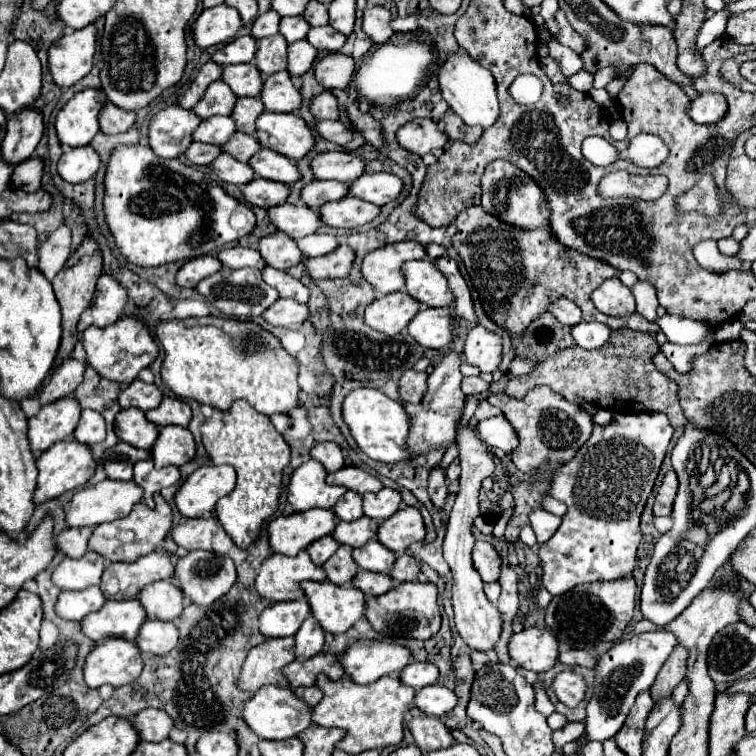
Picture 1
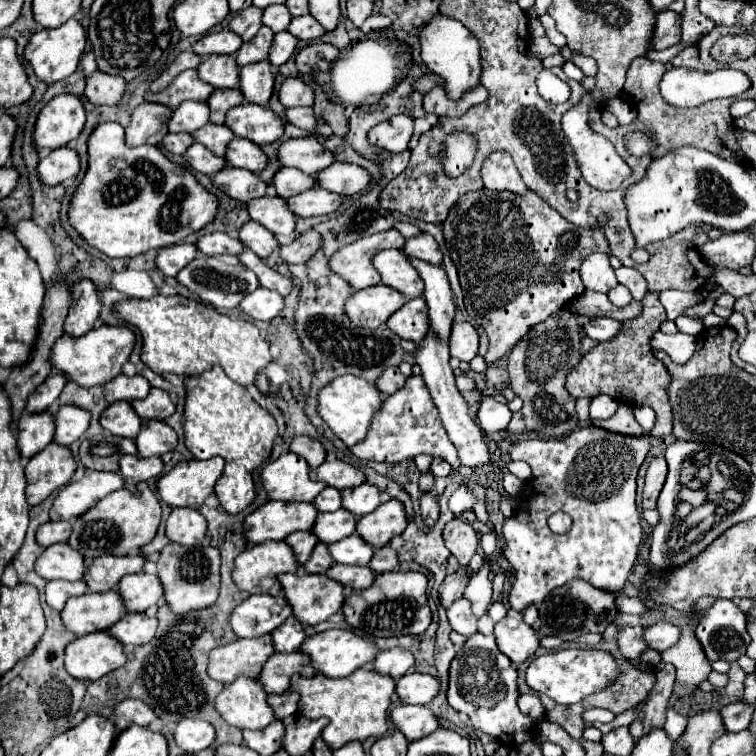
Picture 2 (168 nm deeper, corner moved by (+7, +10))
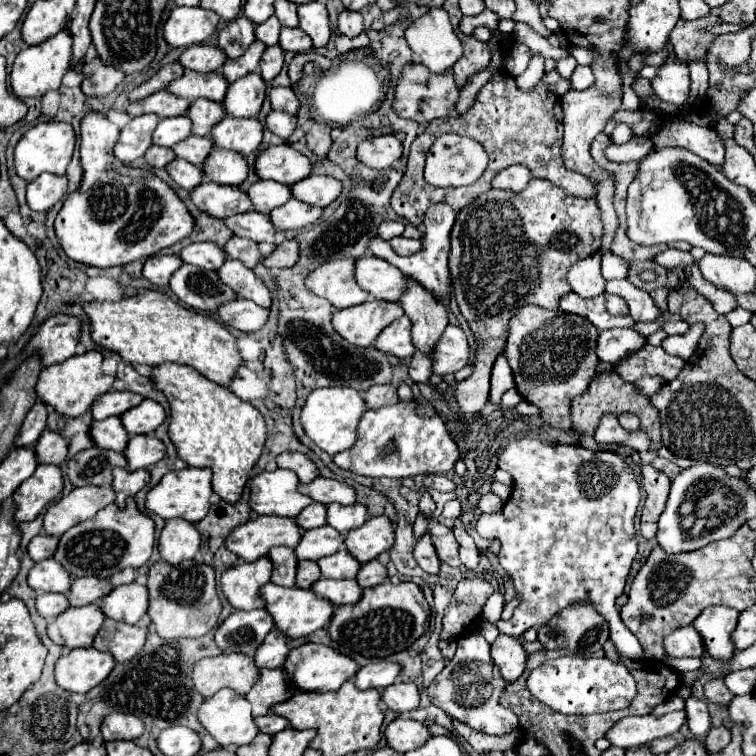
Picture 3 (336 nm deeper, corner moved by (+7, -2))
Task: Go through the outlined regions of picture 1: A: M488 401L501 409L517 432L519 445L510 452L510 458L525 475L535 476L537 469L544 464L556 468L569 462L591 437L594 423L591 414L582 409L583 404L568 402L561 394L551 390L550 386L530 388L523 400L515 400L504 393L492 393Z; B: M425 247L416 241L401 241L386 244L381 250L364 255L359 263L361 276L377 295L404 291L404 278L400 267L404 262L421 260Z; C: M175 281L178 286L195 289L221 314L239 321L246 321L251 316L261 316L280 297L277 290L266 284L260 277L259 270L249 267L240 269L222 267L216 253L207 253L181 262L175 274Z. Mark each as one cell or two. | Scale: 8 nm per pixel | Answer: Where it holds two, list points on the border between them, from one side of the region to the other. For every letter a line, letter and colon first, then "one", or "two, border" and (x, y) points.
A: one
B: one
C: two, border (222, 267), (204, 277), (194, 288)

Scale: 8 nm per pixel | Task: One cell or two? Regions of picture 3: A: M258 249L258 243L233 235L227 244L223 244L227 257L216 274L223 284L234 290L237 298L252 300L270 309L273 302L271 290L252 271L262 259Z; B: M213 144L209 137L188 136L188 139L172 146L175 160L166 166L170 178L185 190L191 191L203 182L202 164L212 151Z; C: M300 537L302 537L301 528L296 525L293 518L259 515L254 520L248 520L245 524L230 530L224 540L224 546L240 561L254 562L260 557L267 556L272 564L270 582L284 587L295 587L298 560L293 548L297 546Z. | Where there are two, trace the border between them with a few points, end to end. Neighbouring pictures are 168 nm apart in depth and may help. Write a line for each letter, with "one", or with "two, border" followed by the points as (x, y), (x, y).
A: two, border (227, 257), (237, 259), (251, 269)
B: two, border (175, 158), (185, 159), (200, 168)
C: two, border (292, 548), (285, 545), (273, 546), (267, 552), (267, 555)

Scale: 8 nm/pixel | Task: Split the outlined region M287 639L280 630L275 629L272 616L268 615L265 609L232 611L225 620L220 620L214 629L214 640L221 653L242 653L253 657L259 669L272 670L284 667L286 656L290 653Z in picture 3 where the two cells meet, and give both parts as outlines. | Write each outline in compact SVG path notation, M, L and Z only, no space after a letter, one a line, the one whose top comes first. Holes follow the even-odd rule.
M265 609L232 611L215 627L214 640L221 653L254 657L257 648L273 629L274 621Z
M278 629L268 632L263 643L254 653L254 662L259 669L278 669L284 667L286 656L290 653L288 648L288 637L284 636Z

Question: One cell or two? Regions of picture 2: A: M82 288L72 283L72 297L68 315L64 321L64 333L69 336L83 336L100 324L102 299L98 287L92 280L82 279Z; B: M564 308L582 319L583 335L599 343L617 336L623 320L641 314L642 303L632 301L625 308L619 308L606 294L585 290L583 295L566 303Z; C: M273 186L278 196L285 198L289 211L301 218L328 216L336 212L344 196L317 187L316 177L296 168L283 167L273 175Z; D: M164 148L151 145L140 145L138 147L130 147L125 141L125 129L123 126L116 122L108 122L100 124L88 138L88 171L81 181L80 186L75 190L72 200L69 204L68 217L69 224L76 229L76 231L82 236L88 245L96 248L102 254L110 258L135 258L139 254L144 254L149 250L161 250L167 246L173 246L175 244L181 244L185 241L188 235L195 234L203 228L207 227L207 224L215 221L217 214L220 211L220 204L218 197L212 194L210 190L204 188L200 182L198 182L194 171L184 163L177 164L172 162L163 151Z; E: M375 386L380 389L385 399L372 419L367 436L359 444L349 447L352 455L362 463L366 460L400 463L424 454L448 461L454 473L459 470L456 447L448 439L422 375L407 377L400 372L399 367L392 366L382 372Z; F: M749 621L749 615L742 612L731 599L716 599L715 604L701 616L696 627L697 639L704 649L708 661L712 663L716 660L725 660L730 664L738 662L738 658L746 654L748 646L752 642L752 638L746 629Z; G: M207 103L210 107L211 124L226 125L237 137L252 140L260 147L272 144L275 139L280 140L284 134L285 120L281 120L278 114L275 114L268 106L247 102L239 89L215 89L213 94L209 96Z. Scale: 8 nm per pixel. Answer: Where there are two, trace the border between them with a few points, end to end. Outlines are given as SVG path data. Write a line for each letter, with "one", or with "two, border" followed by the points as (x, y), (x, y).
A: one
B: two, border (581, 318), (585, 316), (606, 316), (617, 319), (620, 322)
C: two, border (316, 186), (314, 185), (301, 191), (286, 200)
D: one
E: two, border (407, 377), (399, 389), (385, 396)
F: one
G: two, border (246, 102), (238, 106), (235, 105), (226, 114), (225, 124)

